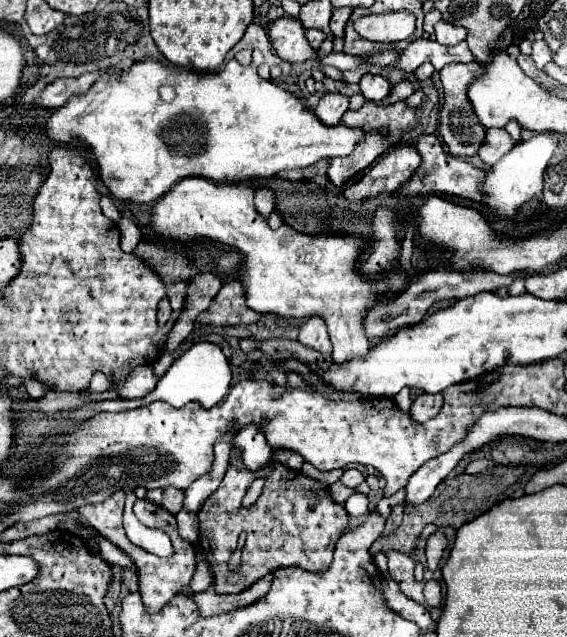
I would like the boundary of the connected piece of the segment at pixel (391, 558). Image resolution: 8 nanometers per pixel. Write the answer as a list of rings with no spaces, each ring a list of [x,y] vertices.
[[[388,551],[386,556],[388,558],[388,573],[391,575],[391,579],[401,587],[401,591],[409,599],[425,605],[429,609],[429,613],[433,615],[433,619],[437,621],[441,611],[439,609],[431,609],[425,603],[425,599],[423,599],[423,585],[425,585],[425,581],[415,581],[415,575],[413,575],[415,559],[409,557],[409,555],[401,555],[399,551]]]

